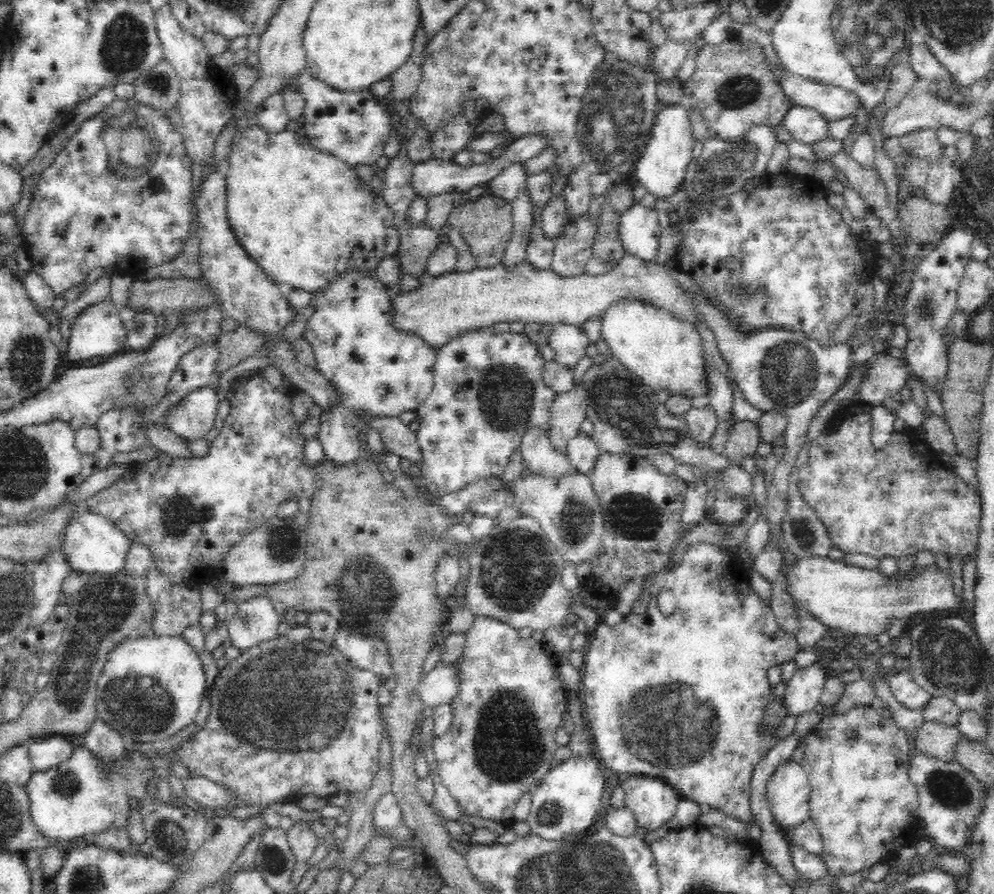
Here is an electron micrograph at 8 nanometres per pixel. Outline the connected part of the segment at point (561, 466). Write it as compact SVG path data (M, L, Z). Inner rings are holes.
M530 424L520 436L520 448L526 463L536 473L556 473L560 475L567 472L567 460L555 454L546 439L546 430L537 424Z

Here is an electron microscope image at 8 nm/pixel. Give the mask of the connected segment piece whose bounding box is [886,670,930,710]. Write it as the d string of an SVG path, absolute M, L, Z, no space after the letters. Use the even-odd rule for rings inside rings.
M902 670L899 673L890 673L886 675L886 680L892 695L903 707L916 710L930 698L930 693L918 686L909 672Z

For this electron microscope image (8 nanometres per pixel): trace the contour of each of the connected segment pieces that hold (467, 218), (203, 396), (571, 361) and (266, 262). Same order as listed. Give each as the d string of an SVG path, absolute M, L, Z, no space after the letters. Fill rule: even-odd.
M488 186L487 193L470 200L464 210L452 211L448 223L460 231L464 244L466 244L470 256L476 261L478 268L496 267L500 263L500 258L503 256L504 248L512 232L514 232L514 205L512 200L492 192Z
M211 386L188 390L174 404L164 408L164 412L158 416L158 422L182 440L203 437L215 428L218 421L215 412L219 399L215 391Z
M544 322L546 325L546 342L544 344L552 350L554 363L566 367L570 373L576 370L578 362L586 356L586 348L590 344L581 323Z
M246 121L236 126L229 148L224 176L226 227L246 257L270 280L290 289L300 287L312 291L351 267L360 265L362 269L373 270L377 259L396 250L398 229L384 199L376 200L376 193L369 186L364 188L364 182L346 163L314 148L306 135L296 135L296 131L288 128L266 131L260 123Z

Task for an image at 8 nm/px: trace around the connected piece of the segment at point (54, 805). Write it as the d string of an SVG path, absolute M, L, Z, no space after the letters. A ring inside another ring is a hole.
M76 745L76 752L68 760L57 764L49 771L44 768L44 770L31 772L28 780L22 784L26 801L28 801L28 819L38 829L38 834L46 838L46 844L64 844L84 832L90 832L90 830L98 832L112 820L126 825L128 810L135 802L134 794L147 794L142 791L143 787L152 785L154 796L160 794L169 796L174 789L170 785L168 772L169 764L174 763L172 760L166 763L164 759L157 756L157 759L150 762L150 759L142 760L136 754L136 764L134 764L129 753L126 754L123 762L122 776L130 776L130 778L124 778L124 782L120 784L120 776L114 775L109 789L106 789L106 785L96 777L96 763L90 759L90 753L82 745ZM152 764L155 766L153 768L155 778L153 780L150 776L148 781L142 778L142 771L144 766L152 766Z

